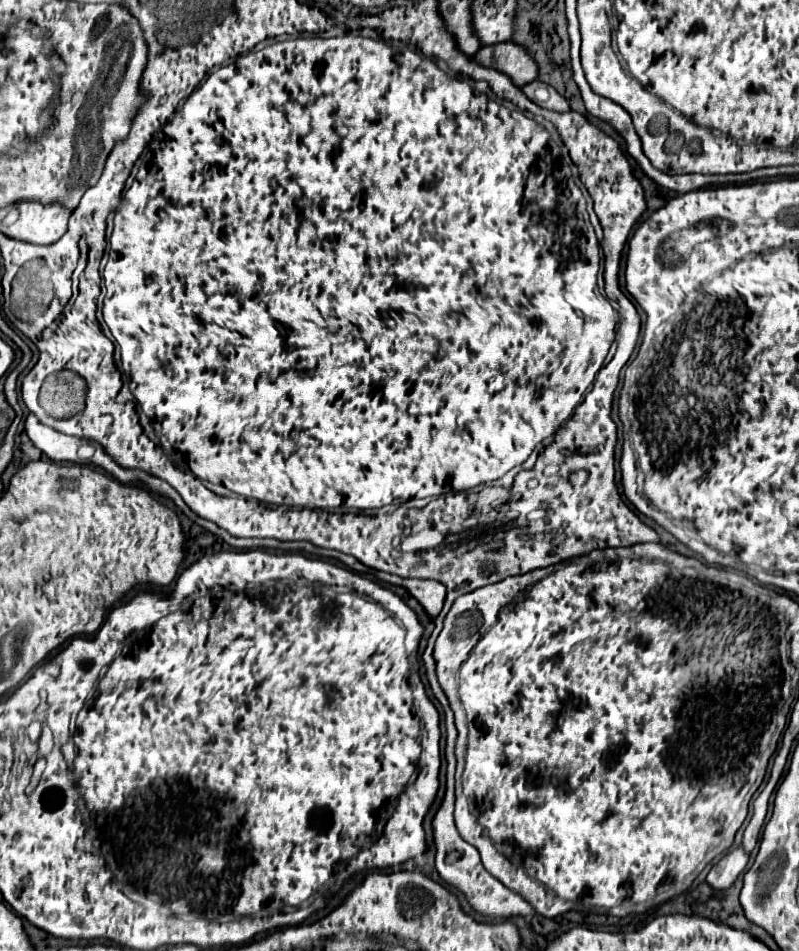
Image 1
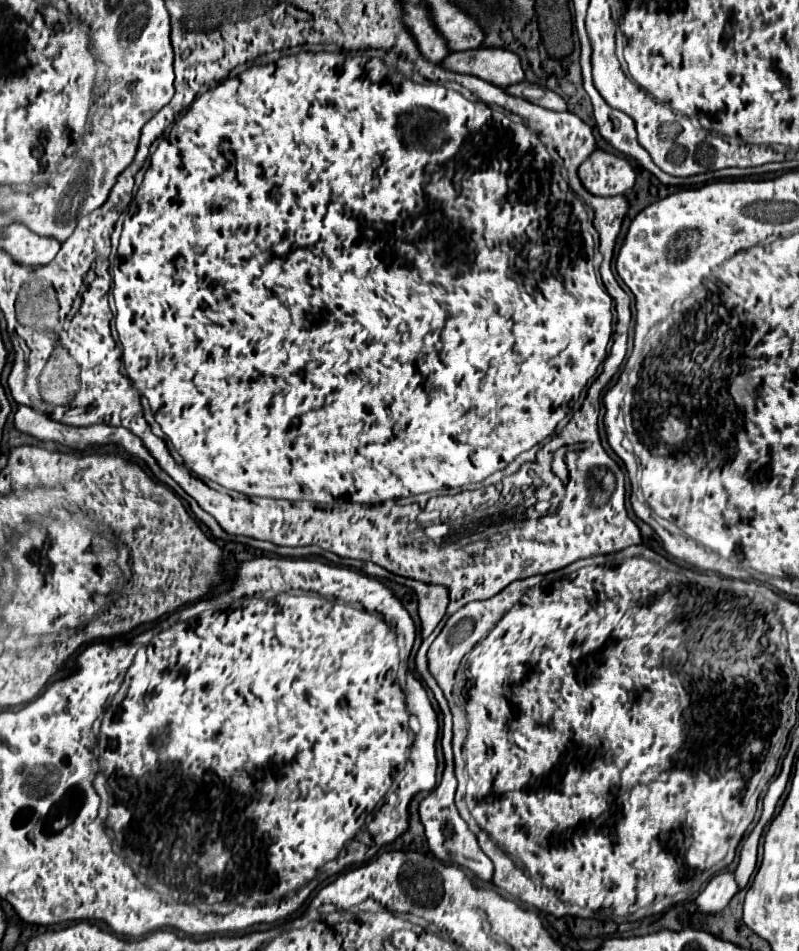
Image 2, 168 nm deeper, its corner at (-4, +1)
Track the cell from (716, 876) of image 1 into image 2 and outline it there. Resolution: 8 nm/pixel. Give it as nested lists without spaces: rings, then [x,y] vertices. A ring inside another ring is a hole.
[[[725,870],[711,878],[707,888],[695,898],[695,904],[701,914],[717,914],[723,908],[727,908],[727,904],[735,894],[737,894],[737,882],[733,874]]]

